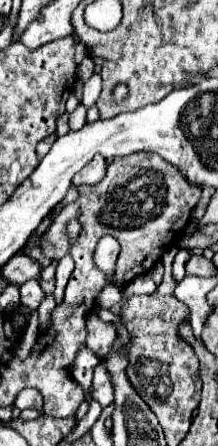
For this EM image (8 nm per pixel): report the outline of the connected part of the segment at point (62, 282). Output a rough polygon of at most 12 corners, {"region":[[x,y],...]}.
{"region":[[70,257],[60,259],[56,267],[56,301],[62,301],[64,287],[74,269]]}

